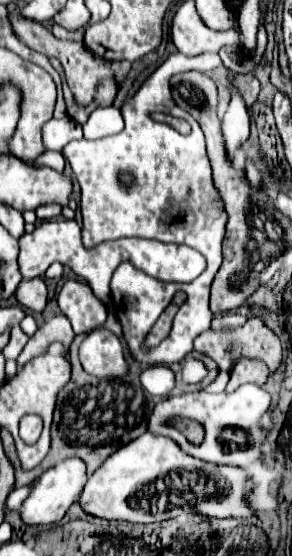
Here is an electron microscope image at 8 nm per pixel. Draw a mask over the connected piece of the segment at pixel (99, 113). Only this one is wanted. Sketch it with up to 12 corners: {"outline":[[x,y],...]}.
{"outline":[[98,107],[84,125],[86,139],[124,129],[118,107]]}

